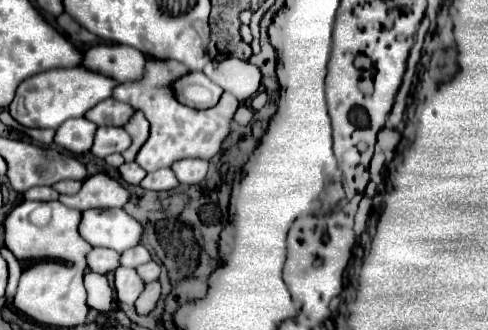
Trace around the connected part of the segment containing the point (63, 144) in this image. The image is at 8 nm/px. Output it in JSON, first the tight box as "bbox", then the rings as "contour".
{"bbox":[54,118,98,154],"contour":[[[72,118],[56,130],[54,144],[58,144],[60,148],[72,154],[86,154],[92,148],[96,128],[98,126],[86,118]]]}

